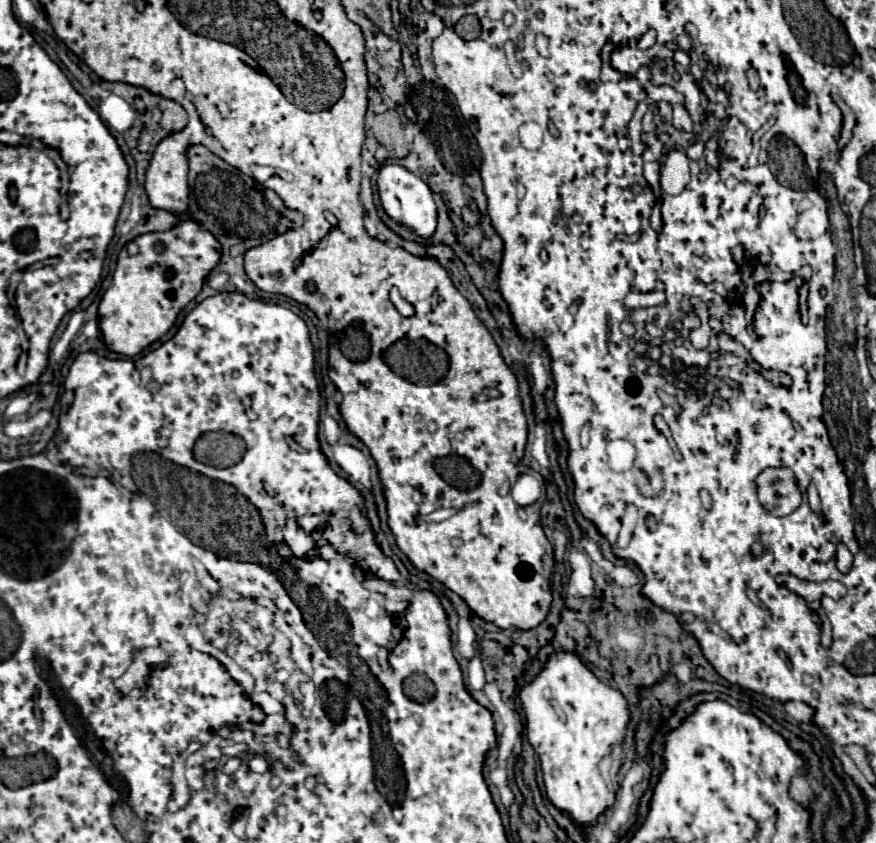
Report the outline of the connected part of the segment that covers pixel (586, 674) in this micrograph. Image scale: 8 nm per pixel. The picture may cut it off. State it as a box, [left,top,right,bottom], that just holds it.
[519,651,631,827]

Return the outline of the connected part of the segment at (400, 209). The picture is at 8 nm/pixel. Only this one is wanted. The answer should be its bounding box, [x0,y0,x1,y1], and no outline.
[377,165,439,239]

